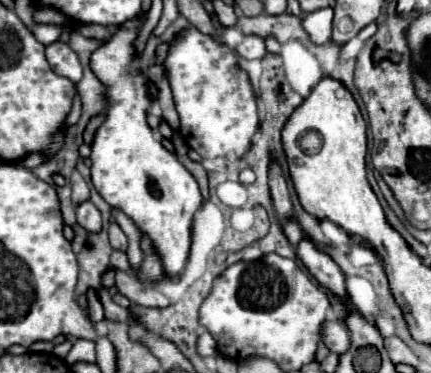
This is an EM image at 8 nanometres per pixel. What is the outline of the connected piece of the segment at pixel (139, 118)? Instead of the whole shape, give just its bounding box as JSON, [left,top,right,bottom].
[91,19,203,279]

